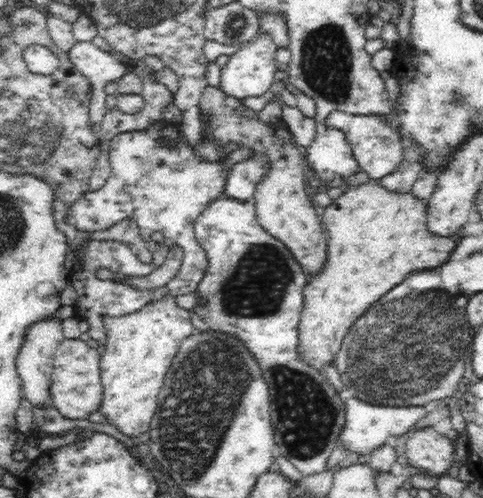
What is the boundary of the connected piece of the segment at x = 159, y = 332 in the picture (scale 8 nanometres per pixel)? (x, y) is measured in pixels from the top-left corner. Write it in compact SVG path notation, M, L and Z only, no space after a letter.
M167 295L158 301L149 303L139 312L125 315L124 317L104 317L108 338L106 338L106 352L100 360L101 383L103 397L100 412L106 417L108 424L117 428L122 434L135 438L149 431L149 426L154 418L158 406L158 393L162 388L168 369L172 366L179 350L180 343L190 335L196 333L190 312L180 309L176 297Z

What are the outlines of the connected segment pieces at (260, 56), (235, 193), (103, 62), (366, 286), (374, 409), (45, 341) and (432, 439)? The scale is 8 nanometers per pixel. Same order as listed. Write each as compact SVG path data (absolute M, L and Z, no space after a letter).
M265 32L258 34L254 40L242 44L241 49L230 56L226 65L214 71L220 79L218 88L228 97L238 98L241 101L242 98L267 94L274 82L274 72L278 70L279 63L275 59L278 49L271 36Z
M254 155L232 165L222 196L244 202L253 201L256 185L263 179L268 165L264 155Z
M91 41L76 42L70 50L68 50L69 60L72 64L78 68L85 78L92 86L92 98L89 102L89 118L92 118L92 122L88 122L91 126L94 134L98 136L101 131L101 122L106 112L105 99L108 95L105 93L106 84L110 82L117 82L126 74L126 66L119 61L118 56L115 56L112 52L106 52L96 47Z
M370 179L369 182L361 185L344 187L344 192L340 197L334 199L331 205L320 210L321 221L327 235L327 259L323 269L320 269L315 275L307 279L306 288L304 288L304 309L302 309L300 326L298 326L298 333L300 333L300 335L298 335L298 353L300 353L300 357L306 361L306 365L310 365L310 367L316 370L322 370L322 368L334 364L336 354L339 354L341 350L343 338L349 334L349 329L352 327L352 324L356 322L356 320L359 320L360 316L363 316L372 304L380 301L380 298L383 298L387 292L399 286L400 282L402 282L408 274L443 265L446 259L452 254L452 251L455 251L462 236L460 234L452 234L452 236L436 236L432 234L427 229L426 215L426 201L416 198L411 192L390 192L387 188L378 184L375 179Z
M356 398L348 399L344 404L346 422L340 434L339 444L344 446L348 453L362 454L364 460L376 447L384 445L386 439L407 433L429 411L429 405L376 406Z
M56 314L50 318L44 318L40 322L34 322L26 336L22 348L16 360L16 367L21 378L21 391L23 397L28 399L33 405L50 405L51 398L49 397L49 386L54 370L54 353L58 349L58 345L65 337L62 329L63 320L57 318Z
M432 427L418 429L406 441L406 461L424 475L441 476L452 466L455 445Z

